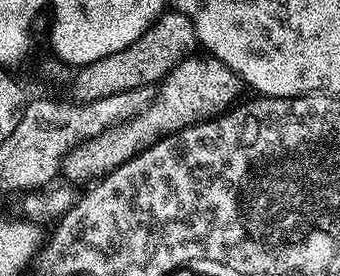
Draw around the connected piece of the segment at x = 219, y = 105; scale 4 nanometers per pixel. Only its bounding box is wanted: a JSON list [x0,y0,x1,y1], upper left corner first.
[62,56,245,187]

